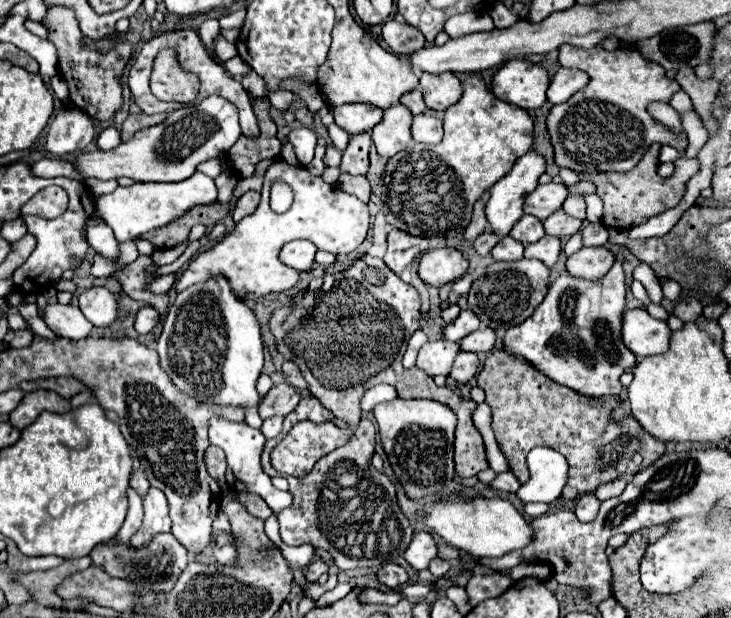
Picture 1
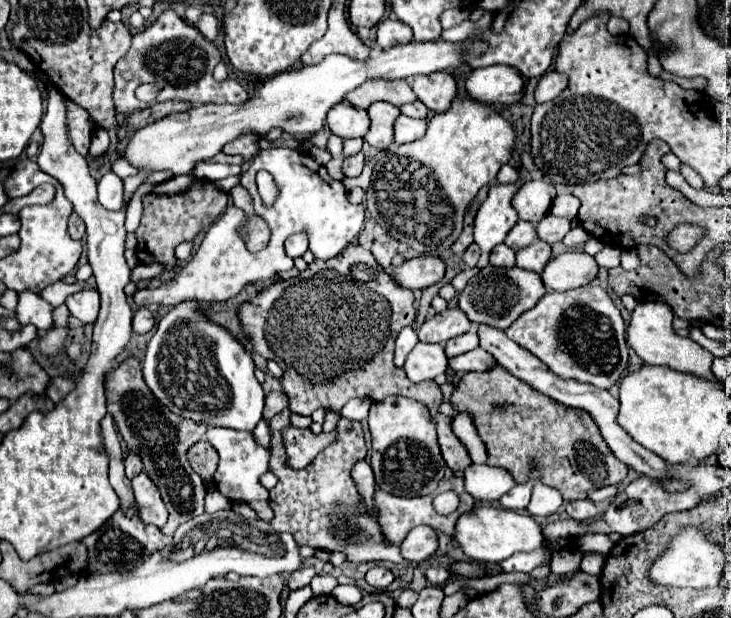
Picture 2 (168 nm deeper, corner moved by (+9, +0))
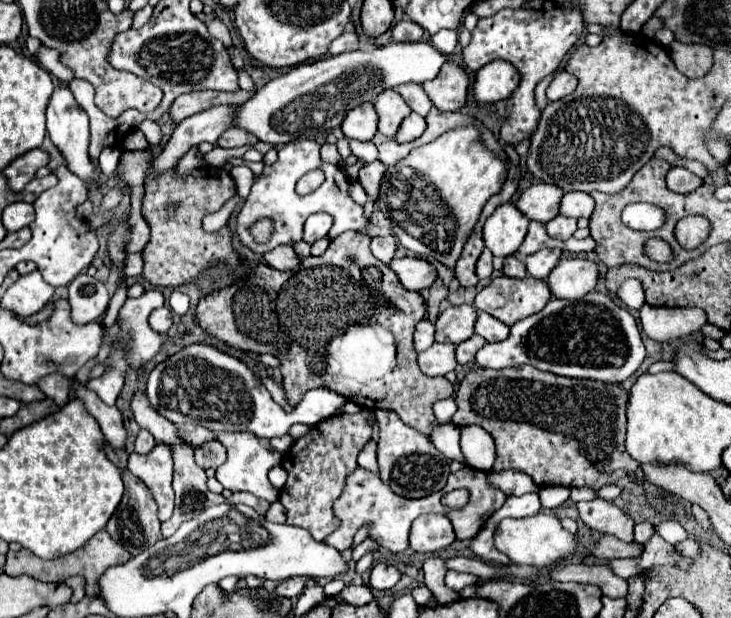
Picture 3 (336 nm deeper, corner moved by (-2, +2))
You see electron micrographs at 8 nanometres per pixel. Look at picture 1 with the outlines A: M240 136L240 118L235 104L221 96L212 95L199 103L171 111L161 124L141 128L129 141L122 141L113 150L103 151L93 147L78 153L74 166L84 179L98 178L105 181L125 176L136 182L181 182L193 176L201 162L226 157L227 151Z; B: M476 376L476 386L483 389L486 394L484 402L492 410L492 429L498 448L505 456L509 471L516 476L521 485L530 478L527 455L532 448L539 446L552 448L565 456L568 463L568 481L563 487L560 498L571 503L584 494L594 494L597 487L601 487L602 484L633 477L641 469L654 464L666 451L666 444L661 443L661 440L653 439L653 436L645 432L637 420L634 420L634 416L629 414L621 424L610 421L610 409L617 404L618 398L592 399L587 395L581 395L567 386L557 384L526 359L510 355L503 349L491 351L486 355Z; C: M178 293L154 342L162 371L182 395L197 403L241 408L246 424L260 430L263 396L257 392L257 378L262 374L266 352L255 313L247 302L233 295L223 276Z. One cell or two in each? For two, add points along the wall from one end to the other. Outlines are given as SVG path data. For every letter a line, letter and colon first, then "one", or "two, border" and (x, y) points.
A: one
B: one
C: one

